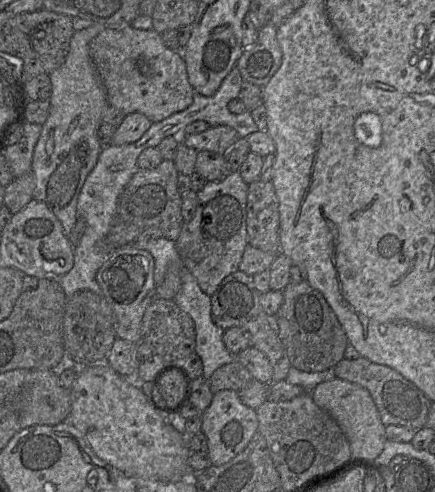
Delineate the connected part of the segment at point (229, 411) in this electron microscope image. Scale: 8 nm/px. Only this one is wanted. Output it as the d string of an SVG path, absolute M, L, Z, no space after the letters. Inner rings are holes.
M234 390L215 393L210 405L201 413L201 420L201 432L207 438L207 452L214 466L223 465L241 453L258 432L256 409L243 404L238 391Z

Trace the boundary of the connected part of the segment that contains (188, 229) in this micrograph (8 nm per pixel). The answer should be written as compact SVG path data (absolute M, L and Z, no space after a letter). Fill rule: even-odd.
M230 172L218 181L207 181L197 192L197 207L192 219L182 226L176 248L183 265L195 277L201 290L211 296L222 280L239 269L247 236L248 184L239 172Z

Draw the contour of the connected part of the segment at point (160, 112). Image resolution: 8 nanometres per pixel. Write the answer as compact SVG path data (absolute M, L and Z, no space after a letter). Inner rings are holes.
M107 26L90 43L90 56L104 85L108 104L125 115L139 112L152 123L183 111L192 102L195 91L188 80L181 51L167 48L154 29Z

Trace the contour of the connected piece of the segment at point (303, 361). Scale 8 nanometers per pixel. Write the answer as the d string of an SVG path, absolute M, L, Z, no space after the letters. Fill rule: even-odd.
M307 281L290 282L282 291L283 302L275 315L277 334L292 367L305 372L321 372L341 361L348 338L336 314L323 295Z

